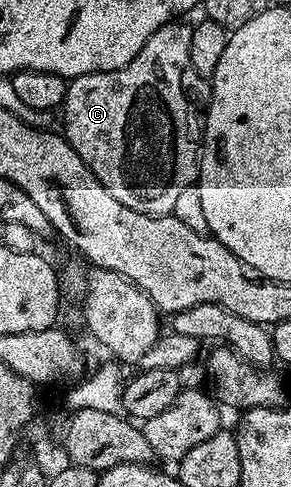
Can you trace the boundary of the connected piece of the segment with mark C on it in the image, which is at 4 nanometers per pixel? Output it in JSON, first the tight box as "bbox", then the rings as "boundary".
{"bbox":[63,22,203,216],"boundary":[[[174,22],[159,26],[143,50],[127,62],[125,68],[110,72],[88,72],[69,80],[65,95],[65,129],[63,135],[69,145],[83,158],[83,162],[99,178],[114,198],[123,206],[139,210],[148,216],[168,216],[173,211],[178,195],[191,186],[199,176],[199,153],[203,147],[203,120],[193,109],[185,93],[185,72],[190,71],[191,34],[193,24]]]}

